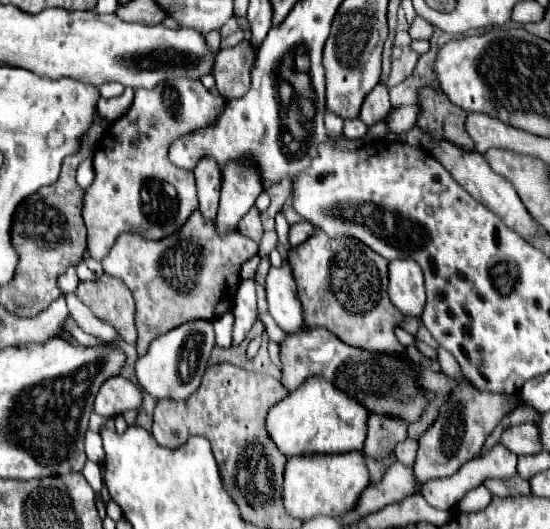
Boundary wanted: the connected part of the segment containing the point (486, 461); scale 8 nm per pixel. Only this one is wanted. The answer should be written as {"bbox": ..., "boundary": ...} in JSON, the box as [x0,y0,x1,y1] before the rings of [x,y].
{"bbox":[423,444,517,510],"boundary":[[[495,444],[489,452],[483,452],[481,456],[477,456],[475,460],[467,462],[459,472],[455,472],[453,476],[449,478],[441,478],[441,480],[431,480],[425,484],[423,488],[423,498],[433,506],[433,508],[439,508],[439,510],[453,510],[455,504],[459,502],[459,498],[469,492],[473,486],[479,486],[485,478],[513,478],[517,472],[515,472],[515,466],[517,466],[517,456],[511,454],[503,444]]]}

